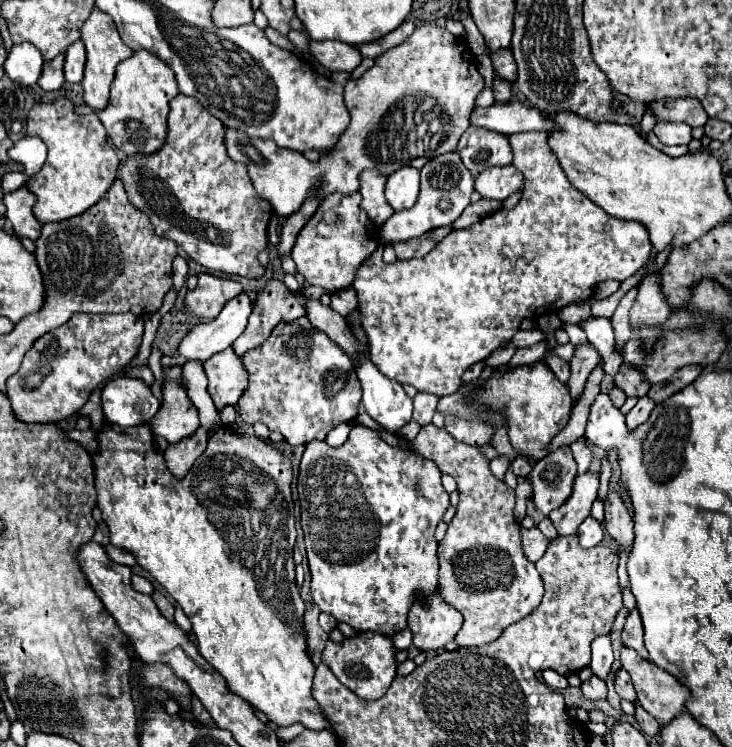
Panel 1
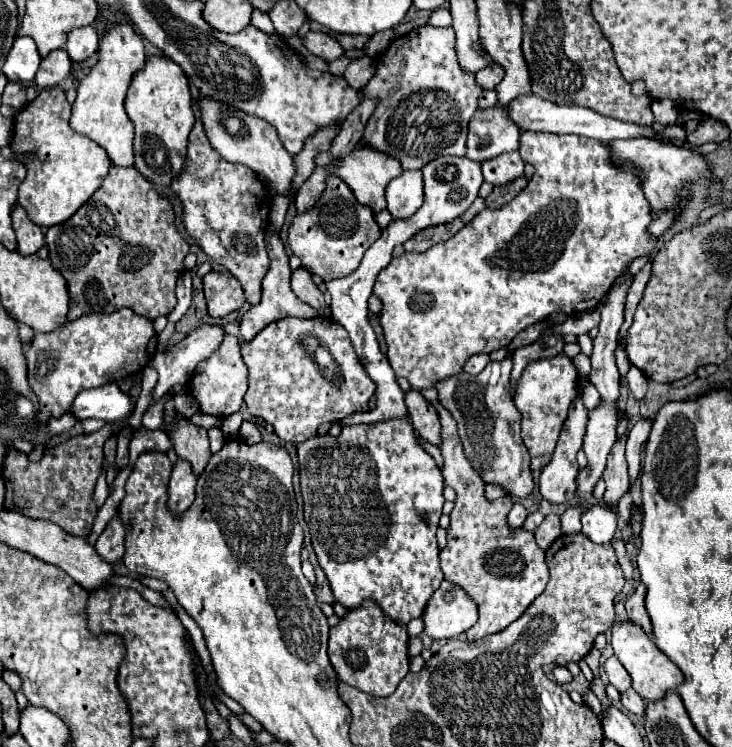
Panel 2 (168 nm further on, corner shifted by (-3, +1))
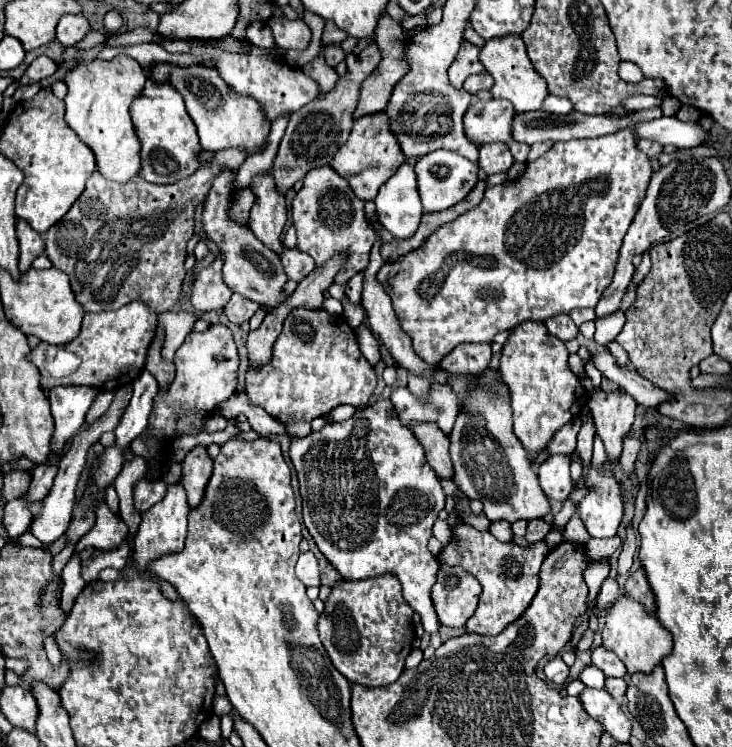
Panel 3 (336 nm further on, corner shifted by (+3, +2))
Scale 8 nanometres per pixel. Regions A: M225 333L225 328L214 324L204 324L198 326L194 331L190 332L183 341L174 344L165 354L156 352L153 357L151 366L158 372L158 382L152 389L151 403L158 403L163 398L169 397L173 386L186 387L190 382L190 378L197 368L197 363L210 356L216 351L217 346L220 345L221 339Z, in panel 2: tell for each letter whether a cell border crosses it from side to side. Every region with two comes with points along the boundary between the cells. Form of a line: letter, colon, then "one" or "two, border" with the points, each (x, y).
A: one

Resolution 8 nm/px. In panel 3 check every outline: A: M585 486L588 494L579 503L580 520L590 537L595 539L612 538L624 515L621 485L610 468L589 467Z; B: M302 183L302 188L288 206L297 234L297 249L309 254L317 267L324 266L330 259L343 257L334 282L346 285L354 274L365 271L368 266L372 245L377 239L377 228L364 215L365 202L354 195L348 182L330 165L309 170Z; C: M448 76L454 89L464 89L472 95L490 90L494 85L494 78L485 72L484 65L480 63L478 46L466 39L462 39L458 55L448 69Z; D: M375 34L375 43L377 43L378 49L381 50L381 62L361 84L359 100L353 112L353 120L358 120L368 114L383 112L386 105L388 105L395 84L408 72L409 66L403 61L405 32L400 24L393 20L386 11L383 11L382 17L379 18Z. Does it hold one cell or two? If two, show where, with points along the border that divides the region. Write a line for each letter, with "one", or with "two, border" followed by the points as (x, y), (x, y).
A: one
B: one
C: two, border (484, 71), (470, 75), (463, 82), (463, 88)
D: one

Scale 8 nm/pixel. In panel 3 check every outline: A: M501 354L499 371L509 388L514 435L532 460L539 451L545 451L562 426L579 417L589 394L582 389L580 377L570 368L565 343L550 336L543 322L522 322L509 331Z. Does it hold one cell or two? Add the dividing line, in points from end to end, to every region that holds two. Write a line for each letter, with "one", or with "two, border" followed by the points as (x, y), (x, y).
A: one

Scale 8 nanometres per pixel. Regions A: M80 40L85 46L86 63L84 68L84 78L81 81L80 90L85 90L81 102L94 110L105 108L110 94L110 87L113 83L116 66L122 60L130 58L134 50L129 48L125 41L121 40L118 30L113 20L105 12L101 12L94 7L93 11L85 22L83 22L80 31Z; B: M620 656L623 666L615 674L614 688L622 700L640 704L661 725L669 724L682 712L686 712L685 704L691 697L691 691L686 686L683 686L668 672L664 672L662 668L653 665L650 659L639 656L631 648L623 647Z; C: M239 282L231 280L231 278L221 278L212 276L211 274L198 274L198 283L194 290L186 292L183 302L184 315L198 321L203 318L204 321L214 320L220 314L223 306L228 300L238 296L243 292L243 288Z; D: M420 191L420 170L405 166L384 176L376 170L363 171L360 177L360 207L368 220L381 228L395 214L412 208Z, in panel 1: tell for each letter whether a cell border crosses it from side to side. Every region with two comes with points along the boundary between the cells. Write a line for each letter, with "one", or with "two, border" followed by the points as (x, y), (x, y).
A: one
B: two, border (622, 669), (626, 671), (632, 682), (636, 694), (636, 702)
C: one
D: two, border (386, 176), (383, 188), (384, 198), (396, 210)

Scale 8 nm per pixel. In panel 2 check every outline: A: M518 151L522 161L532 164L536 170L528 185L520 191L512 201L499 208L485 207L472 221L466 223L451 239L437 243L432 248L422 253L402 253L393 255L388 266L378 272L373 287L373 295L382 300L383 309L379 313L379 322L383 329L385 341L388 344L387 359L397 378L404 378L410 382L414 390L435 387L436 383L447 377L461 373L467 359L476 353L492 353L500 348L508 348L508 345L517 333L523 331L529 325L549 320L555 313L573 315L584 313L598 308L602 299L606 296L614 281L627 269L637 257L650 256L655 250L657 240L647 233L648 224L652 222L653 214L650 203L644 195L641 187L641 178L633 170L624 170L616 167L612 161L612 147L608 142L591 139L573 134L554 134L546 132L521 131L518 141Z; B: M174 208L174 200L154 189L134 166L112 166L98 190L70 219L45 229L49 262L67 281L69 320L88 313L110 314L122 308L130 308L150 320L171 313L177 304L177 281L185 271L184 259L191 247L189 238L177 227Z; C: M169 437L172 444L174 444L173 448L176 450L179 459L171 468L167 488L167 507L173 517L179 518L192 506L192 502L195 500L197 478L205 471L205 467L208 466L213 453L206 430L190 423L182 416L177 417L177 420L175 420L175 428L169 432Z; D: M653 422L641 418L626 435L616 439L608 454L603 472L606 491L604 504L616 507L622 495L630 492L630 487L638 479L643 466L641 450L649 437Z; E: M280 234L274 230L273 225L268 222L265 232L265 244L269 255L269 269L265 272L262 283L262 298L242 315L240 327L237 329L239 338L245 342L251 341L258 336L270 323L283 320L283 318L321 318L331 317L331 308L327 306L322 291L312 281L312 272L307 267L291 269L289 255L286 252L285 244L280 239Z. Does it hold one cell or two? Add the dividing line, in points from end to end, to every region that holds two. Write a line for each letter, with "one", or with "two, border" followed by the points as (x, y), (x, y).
A: one
B: one
C: two, border (179, 459), (181, 458), (188, 463), (196, 478)
D: two, border (627, 438), (624, 446), (624, 455), (630, 486)
E: two, border (293, 270), (290, 275), (291, 290), (302, 301), (316, 309), (326, 307)

